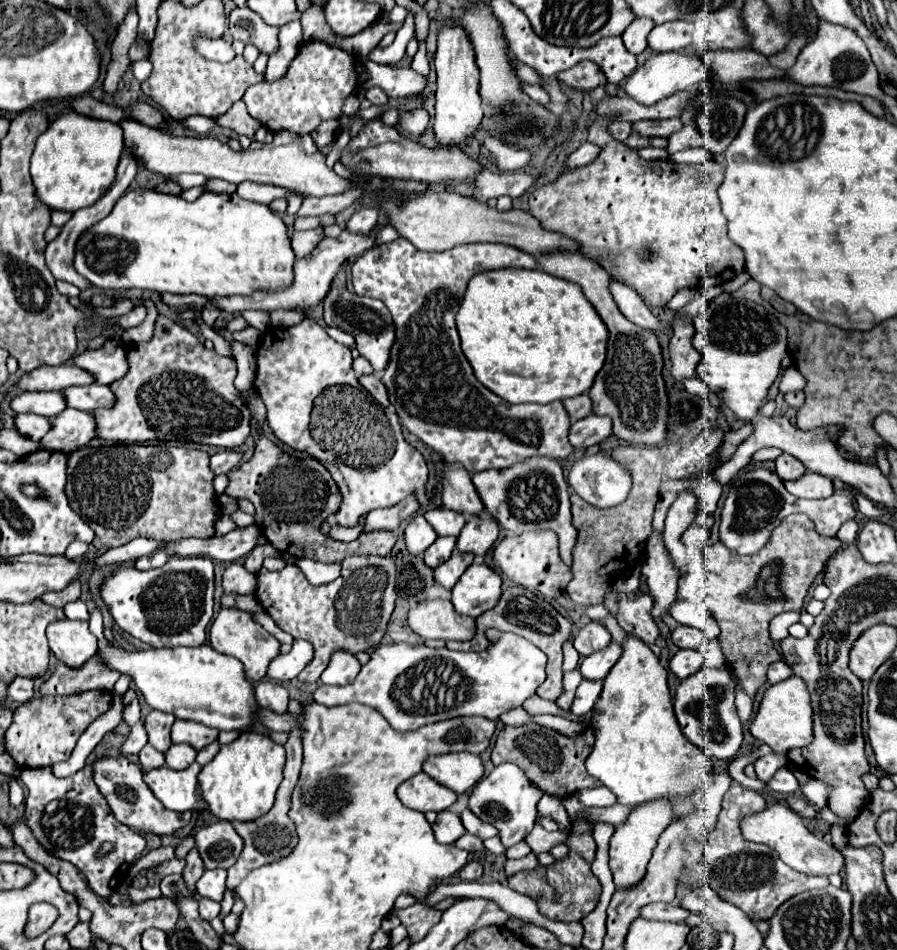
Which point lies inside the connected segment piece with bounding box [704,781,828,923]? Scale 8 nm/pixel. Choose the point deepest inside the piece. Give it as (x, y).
(751, 876)

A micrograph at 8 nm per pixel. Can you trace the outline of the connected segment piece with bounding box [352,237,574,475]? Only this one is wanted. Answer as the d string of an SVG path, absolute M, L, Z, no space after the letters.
M398 237L392 243L374 245L352 265L356 295L380 299L396 325L396 341L382 373L396 415L410 433L440 453L444 463L460 463L470 475L486 469L508 469L528 457L564 461L574 453L568 441L570 419L562 401L548 405L510 405L502 401L474 377L460 349L454 315L468 279L482 269L502 267L536 269L536 259L500 243L474 243L442 253L426 253Z

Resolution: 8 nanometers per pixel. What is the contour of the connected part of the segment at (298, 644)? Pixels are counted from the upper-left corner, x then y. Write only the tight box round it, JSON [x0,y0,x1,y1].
[266,639,312,681]

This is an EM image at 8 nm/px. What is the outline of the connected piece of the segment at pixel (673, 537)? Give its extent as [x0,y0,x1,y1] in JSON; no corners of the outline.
[664,491,698,571]

